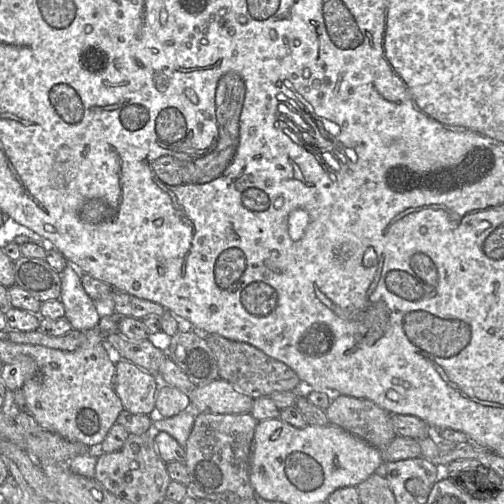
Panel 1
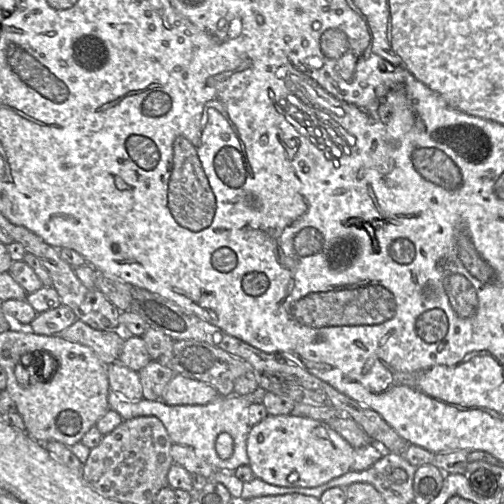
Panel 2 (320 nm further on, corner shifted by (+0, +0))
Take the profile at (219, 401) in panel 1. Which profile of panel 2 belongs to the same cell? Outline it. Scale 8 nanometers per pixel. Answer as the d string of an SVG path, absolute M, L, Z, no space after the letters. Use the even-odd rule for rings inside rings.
M174 374L165 386L161 400L168 405L205 405L219 397L219 393L211 385Z

